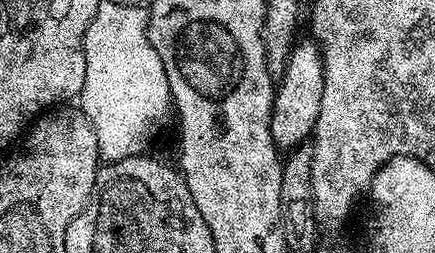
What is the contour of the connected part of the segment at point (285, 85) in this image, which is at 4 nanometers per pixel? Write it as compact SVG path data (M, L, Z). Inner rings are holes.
M300 38L289 53L283 75L277 79L271 110L271 132L280 152L290 153L296 147L304 146L314 136L317 113L321 113L321 93L325 93L323 55L314 38Z

